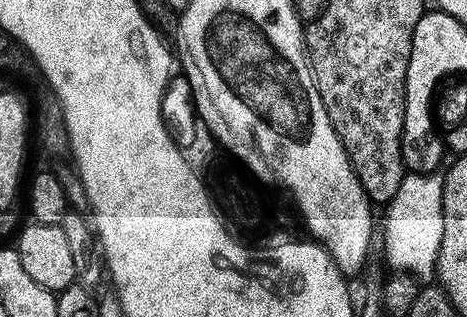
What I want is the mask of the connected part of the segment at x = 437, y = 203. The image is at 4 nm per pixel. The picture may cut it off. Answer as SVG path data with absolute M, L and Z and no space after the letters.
M434 171L430 174L410 172L399 185L399 191L389 202L383 231L385 257L396 272L413 276L418 282L434 280L438 249L442 243L442 189L444 174Z

